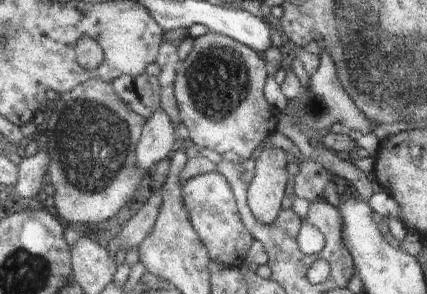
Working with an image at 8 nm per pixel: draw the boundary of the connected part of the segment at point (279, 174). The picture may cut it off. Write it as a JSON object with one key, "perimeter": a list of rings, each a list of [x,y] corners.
{"perimeter":[[[276,147],[262,148],[255,160],[255,171],[248,184],[246,202],[255,220],[262,224],[276,222],[288,184],[287,165],[291,156]]]}

